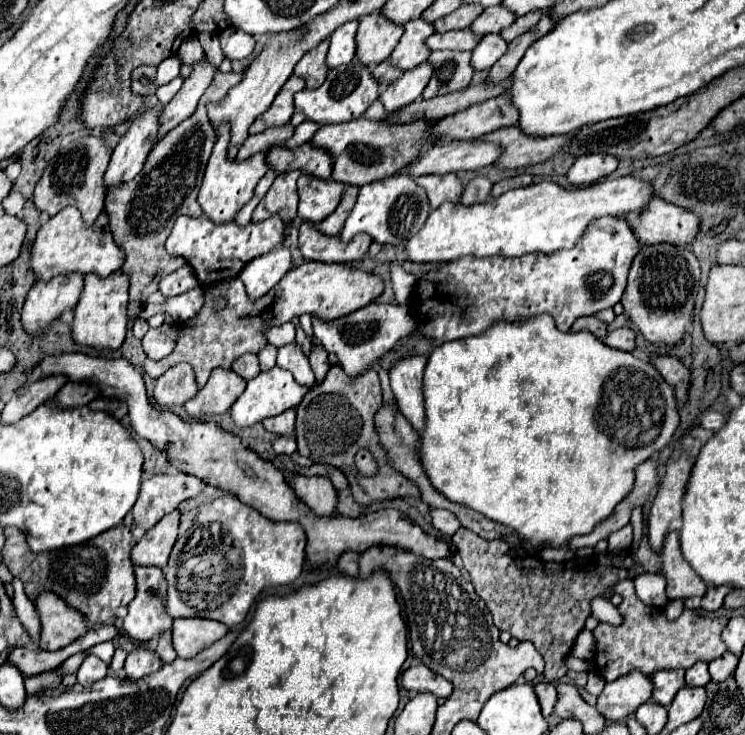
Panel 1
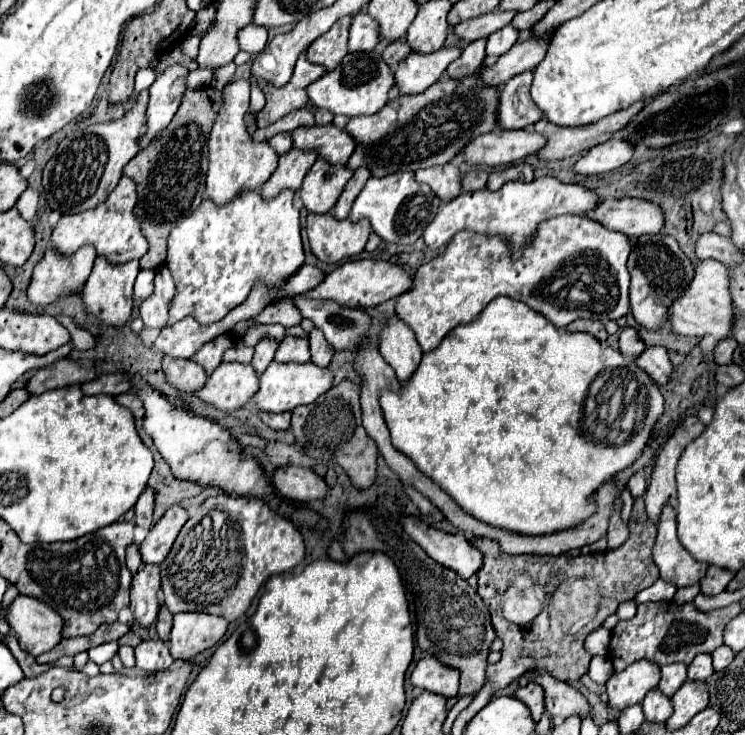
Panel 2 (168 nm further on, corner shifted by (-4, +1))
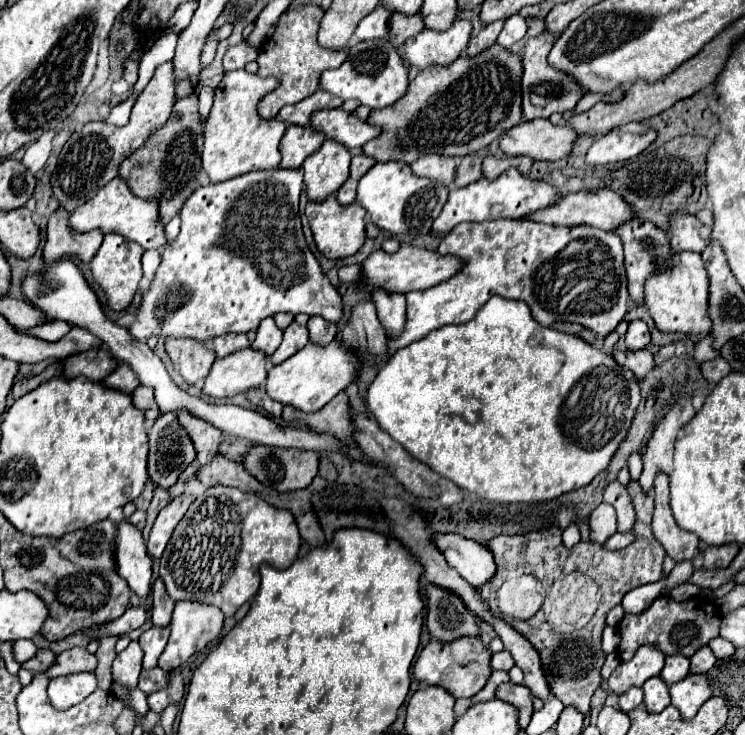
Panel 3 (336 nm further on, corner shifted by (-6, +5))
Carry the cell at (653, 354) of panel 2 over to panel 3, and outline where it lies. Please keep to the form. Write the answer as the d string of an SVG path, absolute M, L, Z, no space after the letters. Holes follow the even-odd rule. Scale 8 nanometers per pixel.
M646 348L644 350L636 350L636 352L630 352L630 350L626 350L626 352L612 352L612 356L624 368L630 368L636 374L636 378L640 378L640 380L646 378L656 368L652 352L646 350Z

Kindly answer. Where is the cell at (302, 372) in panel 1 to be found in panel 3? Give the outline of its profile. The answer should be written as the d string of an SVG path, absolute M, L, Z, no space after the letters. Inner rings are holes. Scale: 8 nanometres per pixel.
M292 322L292 324L284 330L284 340L282 340L282 344L278 346L278 350L270 356L270 362L272 362L272 364L284 362L286 358L290 358L290 356L294 356L298 350L302 350L308 342L310 342L308 328L296 324L296 322Z

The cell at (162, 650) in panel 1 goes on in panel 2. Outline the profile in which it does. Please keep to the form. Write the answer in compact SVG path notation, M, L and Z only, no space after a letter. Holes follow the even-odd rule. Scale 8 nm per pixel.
M160 604L160 612L158 612L158 618L156 618L158 638L160 640L168 640L170 630L172 630L172 614L170 614L170 610L164 604Z

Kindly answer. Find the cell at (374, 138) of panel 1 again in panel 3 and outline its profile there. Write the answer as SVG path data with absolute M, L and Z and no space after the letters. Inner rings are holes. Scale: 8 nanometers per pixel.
M498 44L480 52L480 56L468 58L460 56L448 68L426 68L408 86L408 92L396 100L396 104L372 110L368 124L380 126L382 132L374 140L362 146L362 152L376 162L416 162L422 154L442 154L442 156L468 156L486 148L502 132L520 122L520 80L522 80L522 60L518 54L500 48Z

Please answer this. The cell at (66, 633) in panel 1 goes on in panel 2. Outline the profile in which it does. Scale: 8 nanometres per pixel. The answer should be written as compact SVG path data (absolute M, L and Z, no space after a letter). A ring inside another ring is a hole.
M16 596L6 610L6 622L20 642L20 648L32 656L52 650L62 640L62 618L48 604Z

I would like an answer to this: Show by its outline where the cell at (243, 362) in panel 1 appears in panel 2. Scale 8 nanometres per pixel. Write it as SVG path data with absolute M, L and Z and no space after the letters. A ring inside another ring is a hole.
M236 342L234 348L228 348L222 356L222 362L242 362L242 364L248 364L252 360L252 354L254 354L254 348L246 346L244 342Z

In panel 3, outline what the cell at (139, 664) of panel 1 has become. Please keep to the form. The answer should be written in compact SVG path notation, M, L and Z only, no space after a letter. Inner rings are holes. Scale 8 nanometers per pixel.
M152 626L150 630L146 630L140 636L138 642L144 650L144 668L146 670L158 666L158 658L168 644L168 636L170 636L170 628L156 628L156 626Z

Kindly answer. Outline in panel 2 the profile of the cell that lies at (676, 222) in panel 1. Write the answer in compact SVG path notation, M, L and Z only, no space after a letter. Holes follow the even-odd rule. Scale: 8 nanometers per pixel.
M604 198L594 212L586 214L588 218L600 222L604 228L622 232L626 236L642 236L642 234L658 234L664 226L662 210L640 198Z

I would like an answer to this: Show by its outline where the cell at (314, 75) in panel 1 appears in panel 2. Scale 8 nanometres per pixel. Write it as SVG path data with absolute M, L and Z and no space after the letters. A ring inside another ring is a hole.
M344 16L328 32L318 36L318 40L314 40L314 44L310 44L308 48L308 60L326 66L326 70L334 70L348 54L350 20L352 16Z

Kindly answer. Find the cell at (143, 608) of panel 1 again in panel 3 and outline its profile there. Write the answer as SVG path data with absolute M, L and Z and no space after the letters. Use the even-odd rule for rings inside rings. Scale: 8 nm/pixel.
M130 522L118 524L116 538L116 566L130 590L146 600L152 592L152 558L146 552L142 534Z

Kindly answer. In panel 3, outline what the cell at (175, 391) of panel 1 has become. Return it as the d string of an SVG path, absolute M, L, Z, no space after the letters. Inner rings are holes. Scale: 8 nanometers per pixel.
M170 338L166 340L166 352L188 384L202 384L216 360L212 348L198 340Z

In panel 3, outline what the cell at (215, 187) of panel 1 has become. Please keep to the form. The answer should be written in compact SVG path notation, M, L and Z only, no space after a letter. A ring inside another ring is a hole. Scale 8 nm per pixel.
M232 70L226 72L222 82L218 84L218 88L214 90L214 104L210 110L210 116L206 120L206 128L204 128L204 152L202 152L202 168L206 170L208 178L212 184L242 176L246 172L254 172L254 170L270 170L276 168L280 164L280 150L278 144L284 136L286 124L274 120L264 120L258 116L258 102L260 98L270 92L272 88L276 88L278 80L276 78L260 78L258 74L250 74L246 70Z

